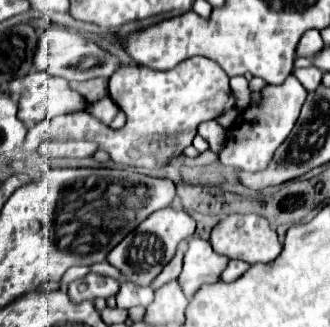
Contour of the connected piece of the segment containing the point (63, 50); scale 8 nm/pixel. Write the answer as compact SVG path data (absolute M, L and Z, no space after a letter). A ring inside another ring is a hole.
M48 28L40 34L38 48L34 54L34 68L44 70L52 76L60 76L66 80L90 80L90 78L110 78L112 72L120 66L120 60L108 52L104 52L96 42L86 40L82 34L66 30L66 28Z

